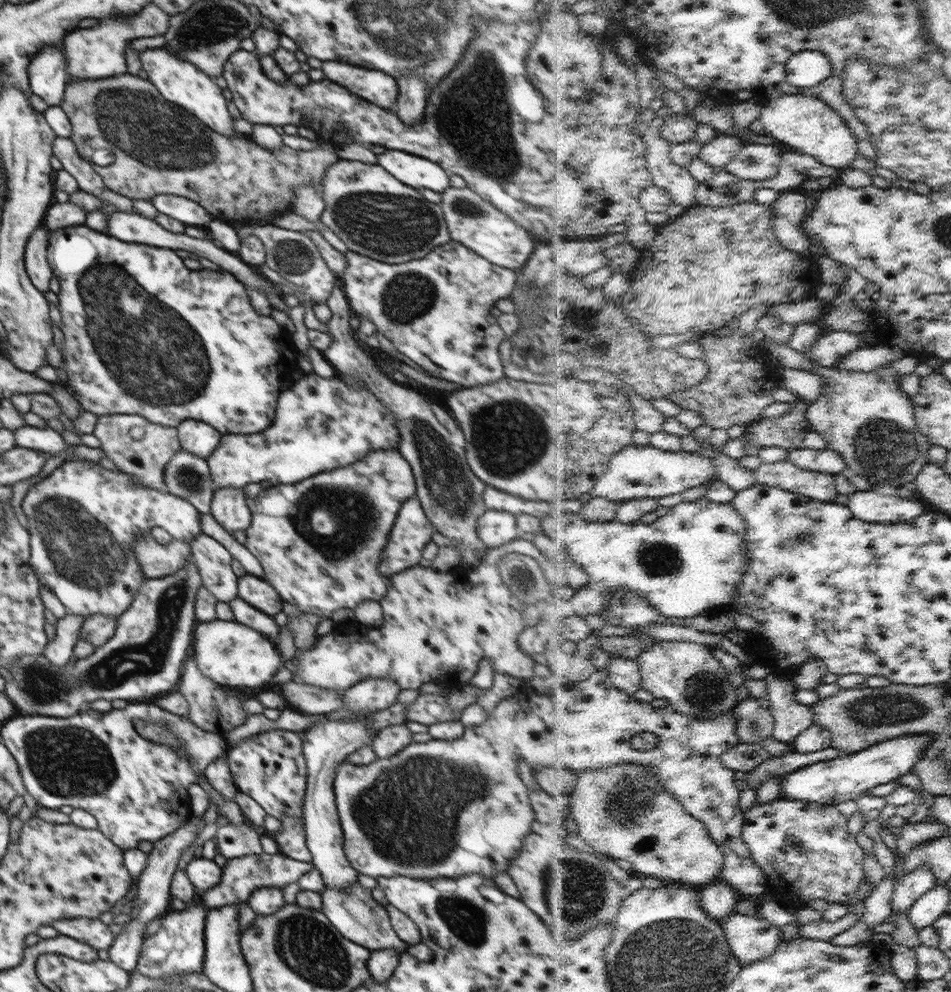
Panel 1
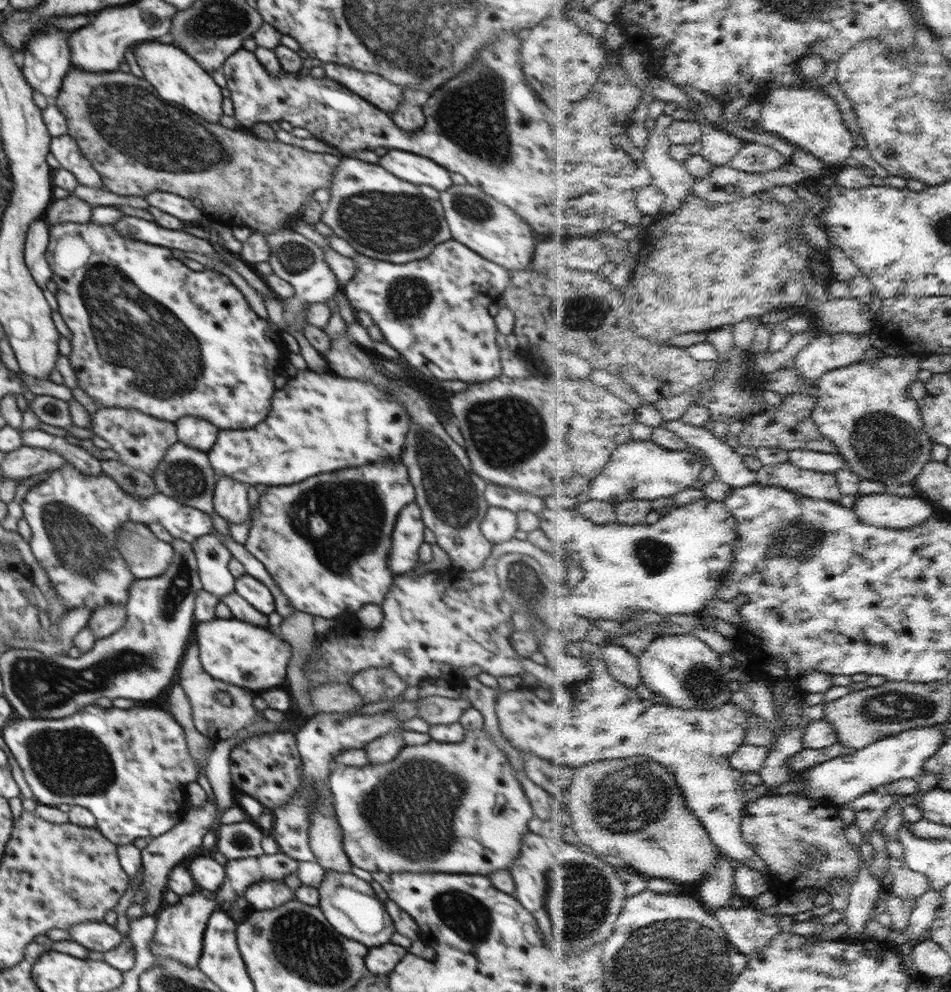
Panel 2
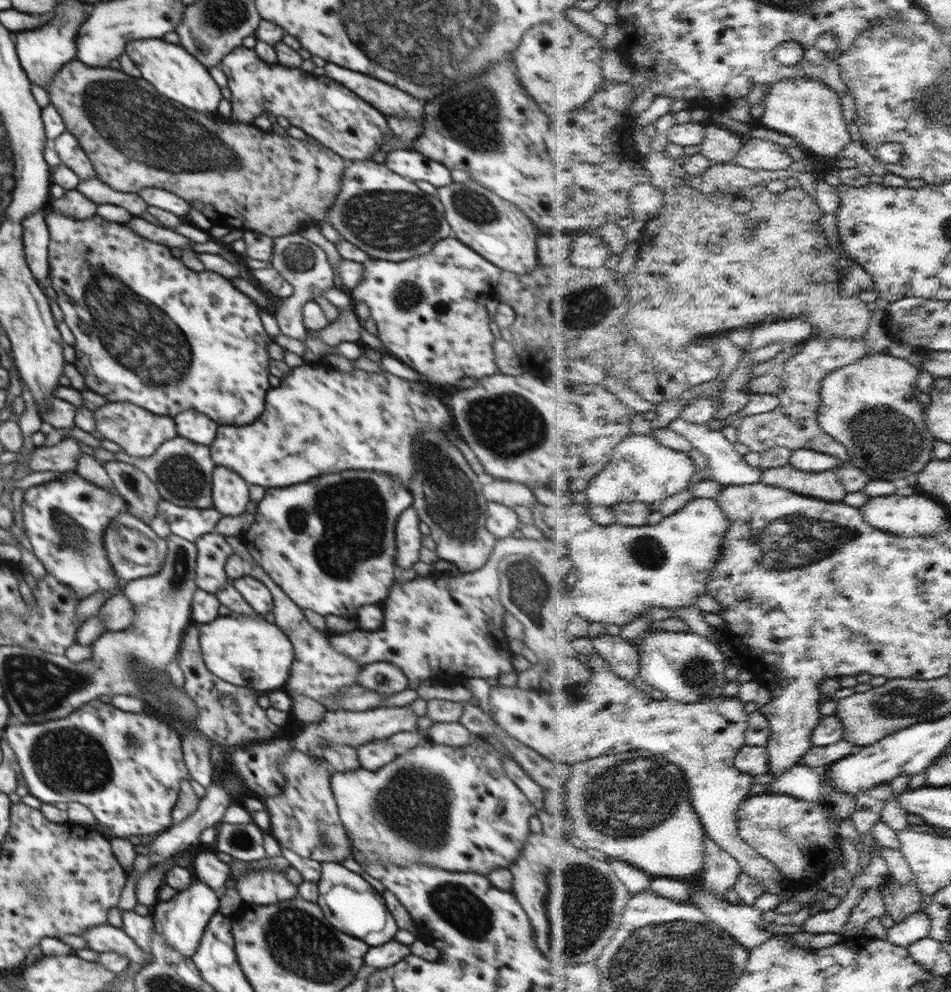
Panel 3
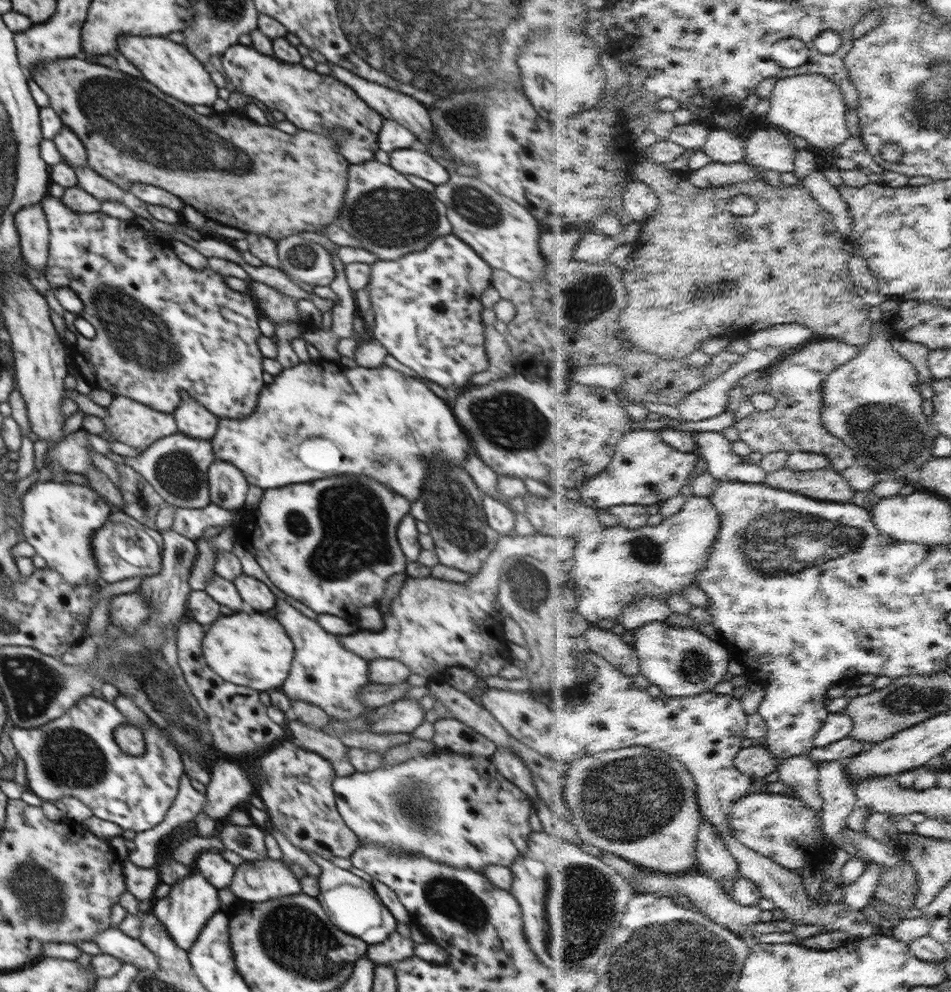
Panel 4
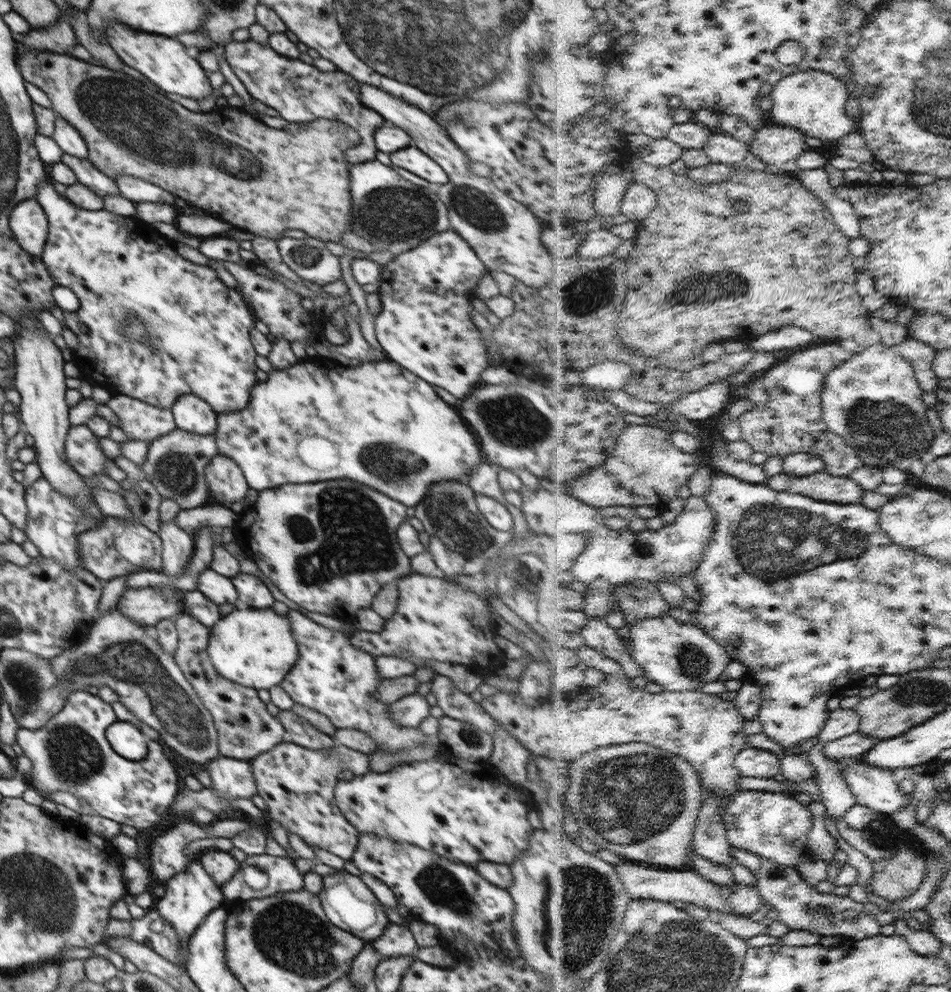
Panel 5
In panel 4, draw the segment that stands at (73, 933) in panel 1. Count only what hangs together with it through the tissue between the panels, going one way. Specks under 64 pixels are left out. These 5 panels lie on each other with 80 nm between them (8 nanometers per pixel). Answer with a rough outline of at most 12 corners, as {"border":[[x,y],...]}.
{"border":[[110,926],[94,937],[104,954],[139,970],[159,971],[156,955]]}

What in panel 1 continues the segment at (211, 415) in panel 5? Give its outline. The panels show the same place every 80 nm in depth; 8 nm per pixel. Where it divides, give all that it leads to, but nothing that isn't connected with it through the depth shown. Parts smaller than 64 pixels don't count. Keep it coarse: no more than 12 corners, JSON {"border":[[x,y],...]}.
{"border":[[183,420],[175,428],[181,448],[207,459],[220,445],[210,424]]}

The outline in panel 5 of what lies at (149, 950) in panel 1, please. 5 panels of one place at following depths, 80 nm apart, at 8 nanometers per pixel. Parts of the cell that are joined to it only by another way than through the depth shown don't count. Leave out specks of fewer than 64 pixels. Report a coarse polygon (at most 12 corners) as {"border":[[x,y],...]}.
{"border":[[190,859],[166,880],[154,910],[189,939],[212,910],[221,888]]}

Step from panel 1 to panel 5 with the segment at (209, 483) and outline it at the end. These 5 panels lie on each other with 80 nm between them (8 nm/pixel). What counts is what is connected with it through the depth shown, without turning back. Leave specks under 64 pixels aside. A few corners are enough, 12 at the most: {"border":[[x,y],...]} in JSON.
{"border":[[176,428],[139,467],[163,499],[204,505],[216,432]]}

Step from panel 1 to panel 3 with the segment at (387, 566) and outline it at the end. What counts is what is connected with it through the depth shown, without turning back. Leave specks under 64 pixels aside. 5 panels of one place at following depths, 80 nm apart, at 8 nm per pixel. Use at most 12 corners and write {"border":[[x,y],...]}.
{"border":[[410,506],[396,524],[396,562],[411,569],[422,548],[421,520]]}

